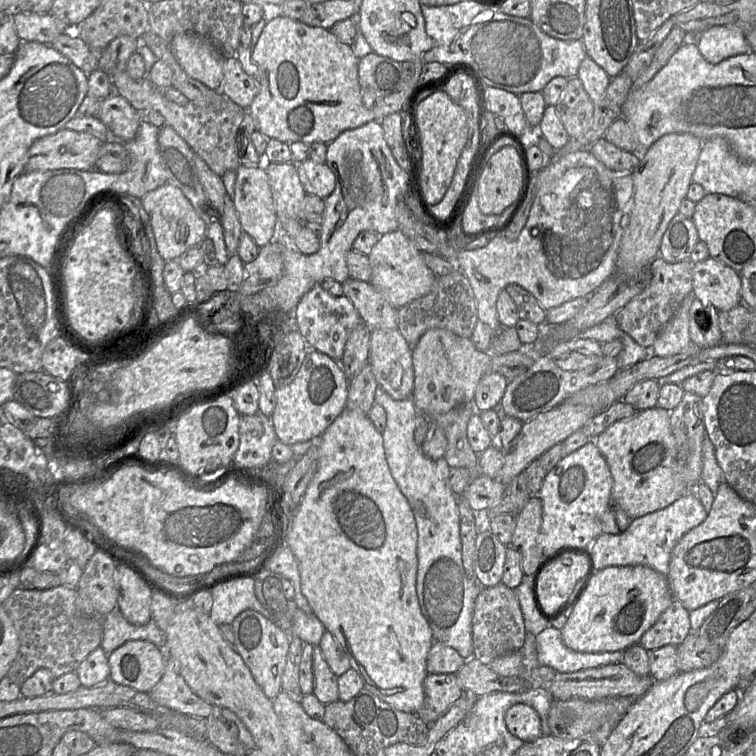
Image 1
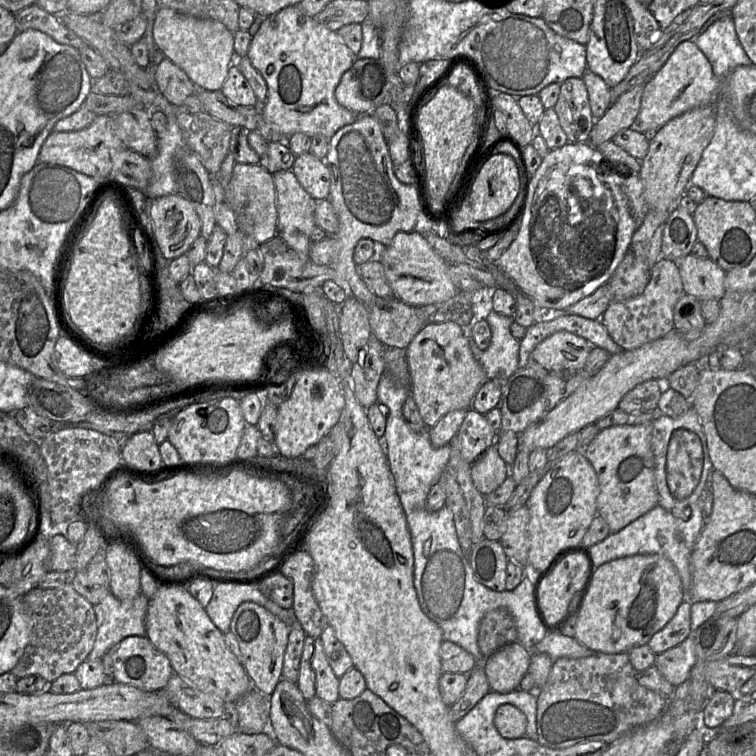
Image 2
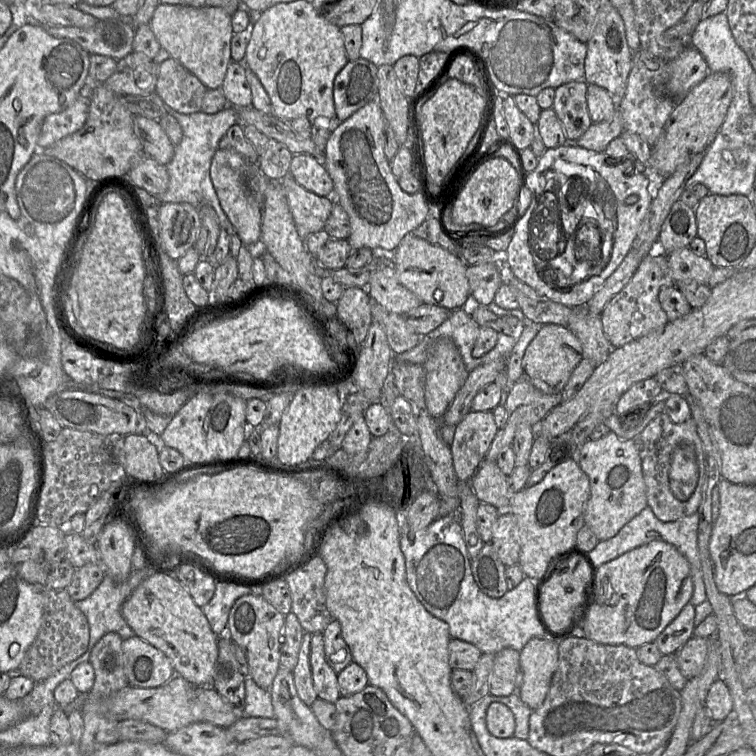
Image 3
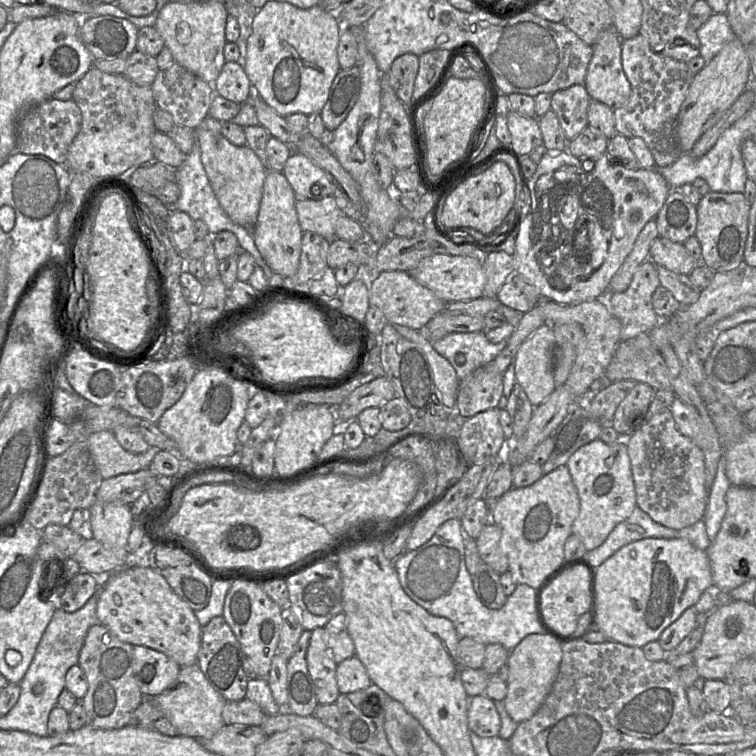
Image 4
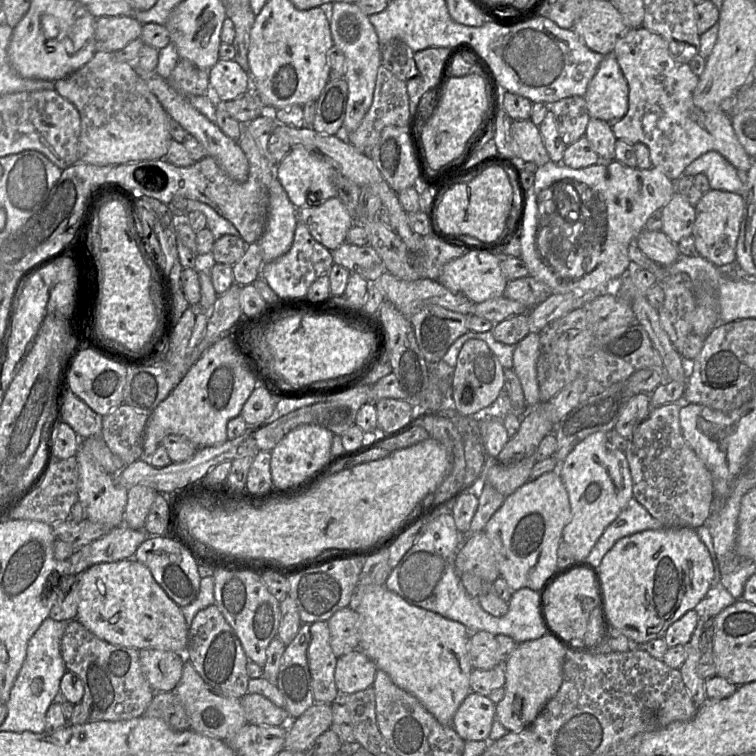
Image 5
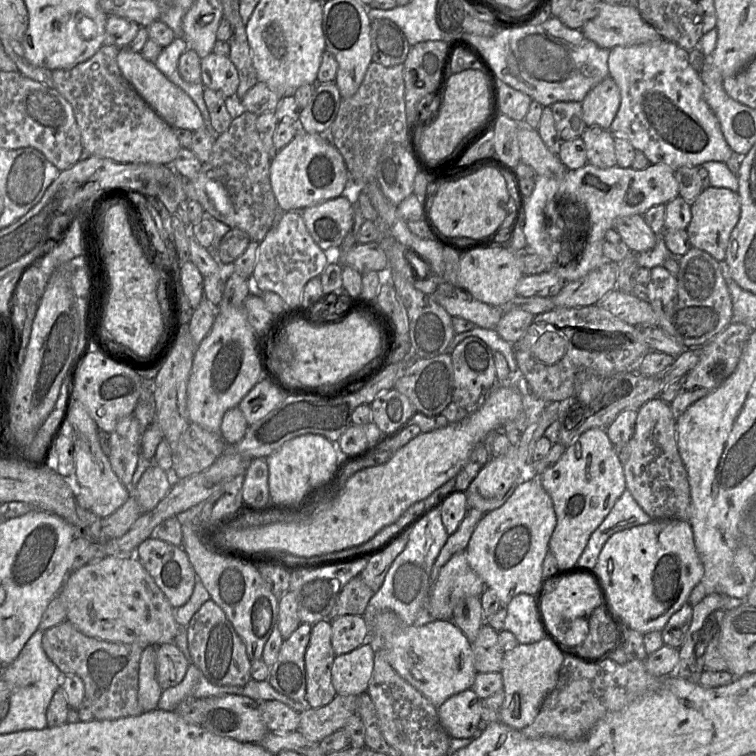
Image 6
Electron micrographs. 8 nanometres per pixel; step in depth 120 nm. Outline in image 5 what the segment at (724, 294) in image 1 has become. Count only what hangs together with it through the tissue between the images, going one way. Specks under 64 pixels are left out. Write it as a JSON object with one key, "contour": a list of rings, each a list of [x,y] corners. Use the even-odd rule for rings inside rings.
{"contour":[[[643,229],[635,240],[639,249],[651,260],[661,266],[674,263],[680,256],[677,243],[660,231],[648,231]]]}

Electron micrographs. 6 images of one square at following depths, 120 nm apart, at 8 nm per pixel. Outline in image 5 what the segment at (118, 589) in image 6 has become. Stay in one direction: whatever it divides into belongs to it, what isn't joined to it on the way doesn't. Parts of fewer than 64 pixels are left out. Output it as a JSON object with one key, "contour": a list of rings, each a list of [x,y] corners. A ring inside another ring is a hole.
{"contour":[[[134,558],[90,566],[78,575],[78,620],[95,636],[127,648],[159,649],[186,654],[188,630],[181,607],[153,578],[149,568]]]}

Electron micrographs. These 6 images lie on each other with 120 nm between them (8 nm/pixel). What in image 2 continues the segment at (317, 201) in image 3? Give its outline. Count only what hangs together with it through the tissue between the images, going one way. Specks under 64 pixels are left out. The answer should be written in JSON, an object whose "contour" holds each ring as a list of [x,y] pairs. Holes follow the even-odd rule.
{"contour":[[[292,170],[271,174],[276,189],[278,235],[302,260],[308,261],[317,201],[301,186]]]}

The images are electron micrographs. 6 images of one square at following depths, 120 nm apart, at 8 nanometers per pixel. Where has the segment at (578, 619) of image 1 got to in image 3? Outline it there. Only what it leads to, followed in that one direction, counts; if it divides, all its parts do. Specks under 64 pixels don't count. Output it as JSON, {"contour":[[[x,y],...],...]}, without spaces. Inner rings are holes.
{"contour":[[[656,540],[598,567],[596,587],[582,625],[586,638],[630,648],[651,643],[690,602],[693,582],[689,562],[675,546]]]}

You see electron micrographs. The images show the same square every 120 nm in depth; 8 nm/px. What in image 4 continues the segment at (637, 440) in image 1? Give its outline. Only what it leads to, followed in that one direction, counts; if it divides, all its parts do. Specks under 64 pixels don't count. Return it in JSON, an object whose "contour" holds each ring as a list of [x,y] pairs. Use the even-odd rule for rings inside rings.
{"contour":[[[623,437],[613,444],[595,439],[581,446],[569,458],[567,467],[580,499],[580,512],[572,525],[587,551],[600,546],[614,527],[627,519],[637,505],[627,445]]]}

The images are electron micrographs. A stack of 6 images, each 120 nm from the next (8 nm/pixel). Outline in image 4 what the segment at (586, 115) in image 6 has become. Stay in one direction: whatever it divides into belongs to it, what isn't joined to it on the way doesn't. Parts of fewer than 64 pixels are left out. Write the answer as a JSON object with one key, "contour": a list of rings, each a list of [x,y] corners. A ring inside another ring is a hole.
{"contour":[[[614,28],[602,31],[594,45],[584,86],[590,98],[616,109],[625,105],[631,85],[623,71],[622,39]]]}

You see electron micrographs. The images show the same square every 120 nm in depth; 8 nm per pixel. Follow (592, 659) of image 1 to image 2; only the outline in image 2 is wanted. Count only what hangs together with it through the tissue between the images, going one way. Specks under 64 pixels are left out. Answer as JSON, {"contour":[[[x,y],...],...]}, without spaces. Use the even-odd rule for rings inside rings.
{"contour":[[[553,631],[546,633],[547,635],[543,638],[542,641],[540,641],[537,645],[535,645],[533,649],[528,649],[528,650],[532,651],[532,653],[534,652],[546,653],[553,659],[554,662],[556,659],[561,657],[576,659],[576,658],[588,657],[596,653],[601,653],[588,649],[580,642],[578,642],[575,638],[568,637],[560,631]]]}

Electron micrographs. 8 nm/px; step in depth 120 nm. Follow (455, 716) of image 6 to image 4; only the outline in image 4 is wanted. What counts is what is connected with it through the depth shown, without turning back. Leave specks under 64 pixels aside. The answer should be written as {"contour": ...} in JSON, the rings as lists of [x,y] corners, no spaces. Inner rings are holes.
{"contour":[[[484,694],[470,698],[467,724],[470,733],[481,738],[498,737],[501,720],[493,700]]]}

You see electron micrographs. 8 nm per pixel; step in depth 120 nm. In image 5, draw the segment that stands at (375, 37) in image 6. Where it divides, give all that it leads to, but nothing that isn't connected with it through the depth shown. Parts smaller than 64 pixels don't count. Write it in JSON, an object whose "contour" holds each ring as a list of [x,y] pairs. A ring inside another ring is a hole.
{"contour":[[[400,39],[381,44],[381,65],[405,82],[417,74],[413,56],[414,51]]]}

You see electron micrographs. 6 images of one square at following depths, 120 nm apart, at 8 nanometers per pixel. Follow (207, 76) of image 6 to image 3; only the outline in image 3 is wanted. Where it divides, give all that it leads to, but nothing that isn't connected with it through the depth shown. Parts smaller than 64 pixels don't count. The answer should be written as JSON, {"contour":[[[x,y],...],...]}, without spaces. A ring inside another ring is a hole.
{"contour":[[[232,61],[228,66],[220,89],[231,106],[250,107],[252,105],[252,91],[246,73],[246,67],[239,62]]]}

